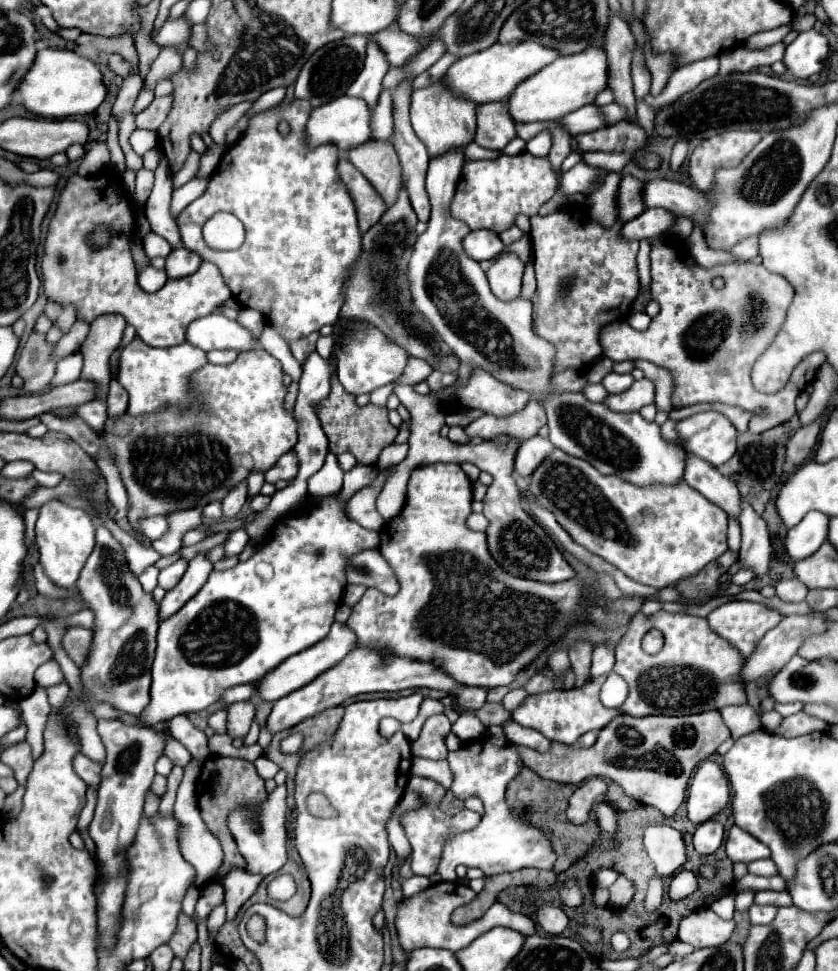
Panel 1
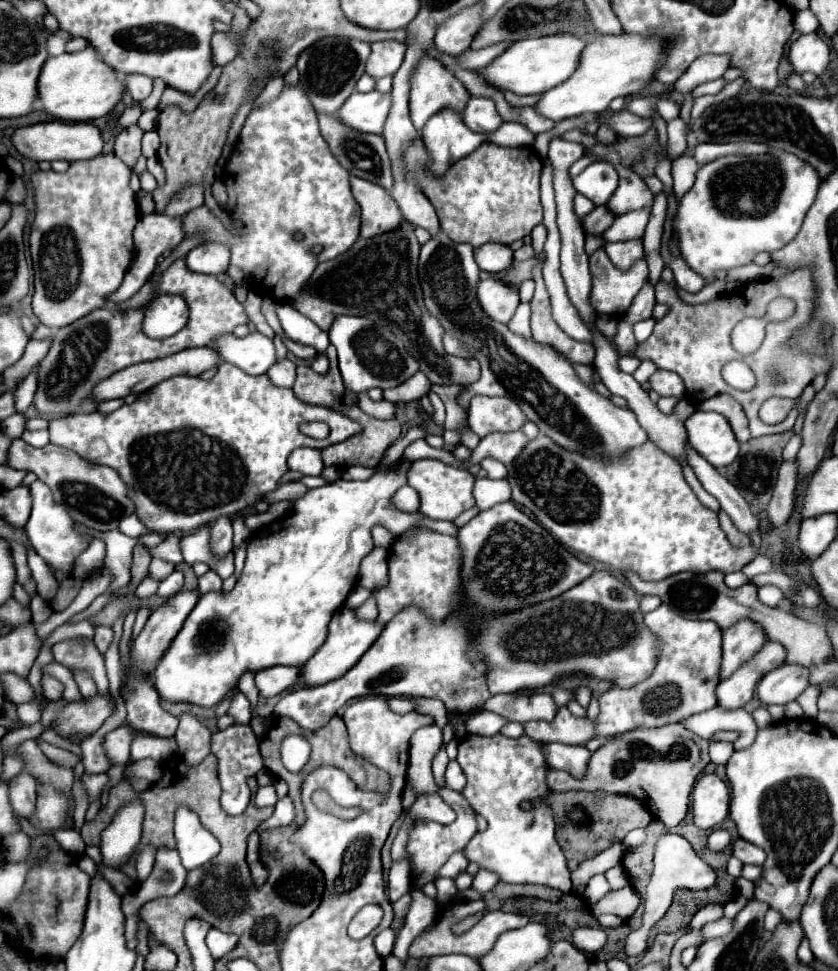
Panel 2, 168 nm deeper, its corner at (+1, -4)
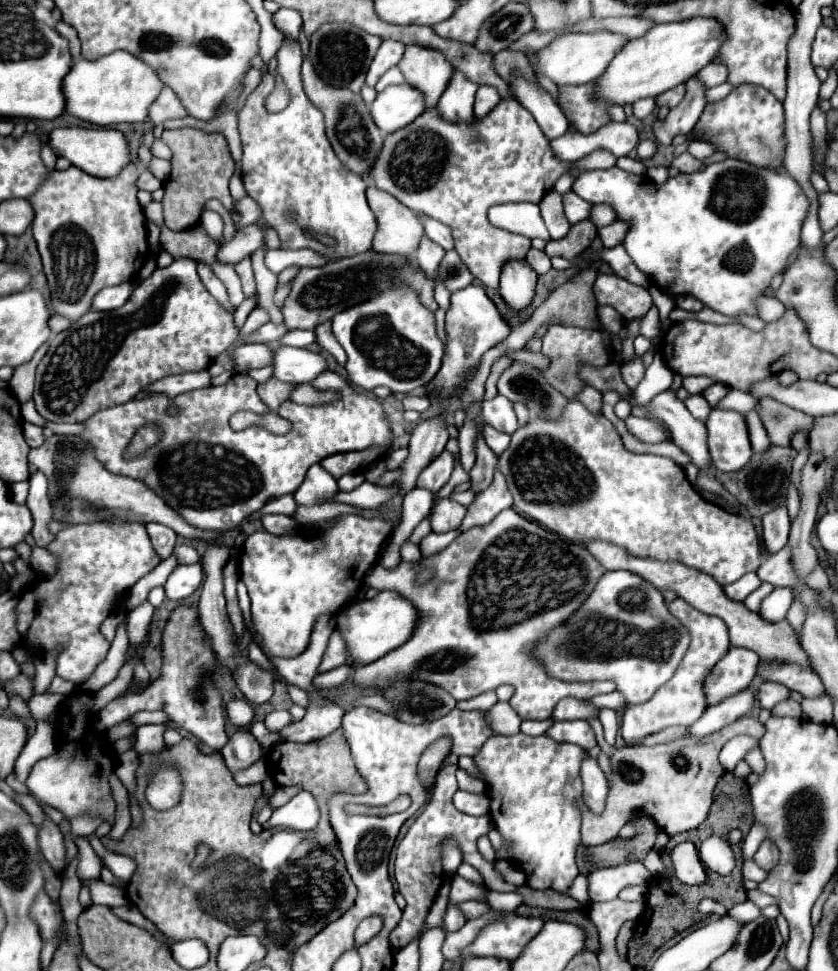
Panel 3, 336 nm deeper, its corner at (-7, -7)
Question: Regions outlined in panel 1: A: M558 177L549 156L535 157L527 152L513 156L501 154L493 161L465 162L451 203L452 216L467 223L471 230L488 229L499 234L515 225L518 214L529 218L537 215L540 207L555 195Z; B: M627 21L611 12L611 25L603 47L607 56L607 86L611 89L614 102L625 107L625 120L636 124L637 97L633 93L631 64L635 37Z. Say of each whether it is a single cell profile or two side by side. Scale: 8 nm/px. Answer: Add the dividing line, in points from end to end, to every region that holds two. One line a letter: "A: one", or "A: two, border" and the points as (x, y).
A: one
B: one

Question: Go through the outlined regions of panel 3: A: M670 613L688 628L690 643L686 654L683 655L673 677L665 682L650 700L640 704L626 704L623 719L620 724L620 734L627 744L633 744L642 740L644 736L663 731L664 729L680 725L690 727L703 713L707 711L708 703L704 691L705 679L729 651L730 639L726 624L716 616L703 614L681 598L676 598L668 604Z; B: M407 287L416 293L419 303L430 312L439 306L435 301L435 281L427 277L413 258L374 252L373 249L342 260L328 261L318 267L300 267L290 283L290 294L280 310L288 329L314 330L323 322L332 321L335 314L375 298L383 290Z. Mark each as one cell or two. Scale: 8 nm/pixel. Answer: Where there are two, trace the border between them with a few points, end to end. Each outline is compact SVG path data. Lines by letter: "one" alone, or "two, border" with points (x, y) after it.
A: one
B: one

